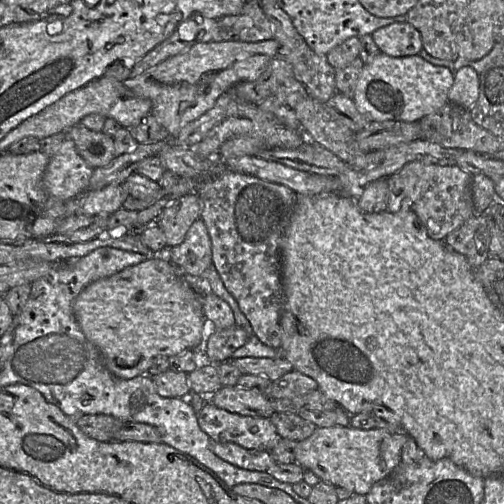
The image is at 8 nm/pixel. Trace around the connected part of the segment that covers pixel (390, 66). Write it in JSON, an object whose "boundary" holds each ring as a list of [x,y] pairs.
{"boundary":[[[380,52],[370,63],[364,64],[356,88],[350,96],[357,110],[372,122],[400,121],[419,122],[424,117],[435,113],[448,102],[448,94],[454,84],[455,75],[446,67],[435,66],[420,55],[394,58]]]}

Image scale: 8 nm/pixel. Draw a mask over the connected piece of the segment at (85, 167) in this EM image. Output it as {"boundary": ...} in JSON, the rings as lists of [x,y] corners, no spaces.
{"boundary":[[[65,139],[49,160],[43,175],[43,185],[52,197],[69,201],[85,194],[93,172],[94,168],[79,155],[75,143]]]}

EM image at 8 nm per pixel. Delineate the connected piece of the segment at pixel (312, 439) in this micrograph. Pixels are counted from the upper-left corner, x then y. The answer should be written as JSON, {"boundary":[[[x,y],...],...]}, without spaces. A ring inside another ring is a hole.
{"boundary":[[[350,426],[317,427],[310,437],[297,443],[295,463],[304,470],[311,470],[322,481],[334,487],[345,488],[359,495],[367,495],[376,482],[387,477],[401,463],[402,447],[408,436],[407,433],[390,433],[384,429],[365,430]]]}

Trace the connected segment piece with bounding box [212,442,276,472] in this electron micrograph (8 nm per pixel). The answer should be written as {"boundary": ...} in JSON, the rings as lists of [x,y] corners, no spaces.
{"boundary":[[[213,442],[212,449],[221,459],[247,470],[266,472],[276,463],[268,451],[249,450],[231,442]]]}

